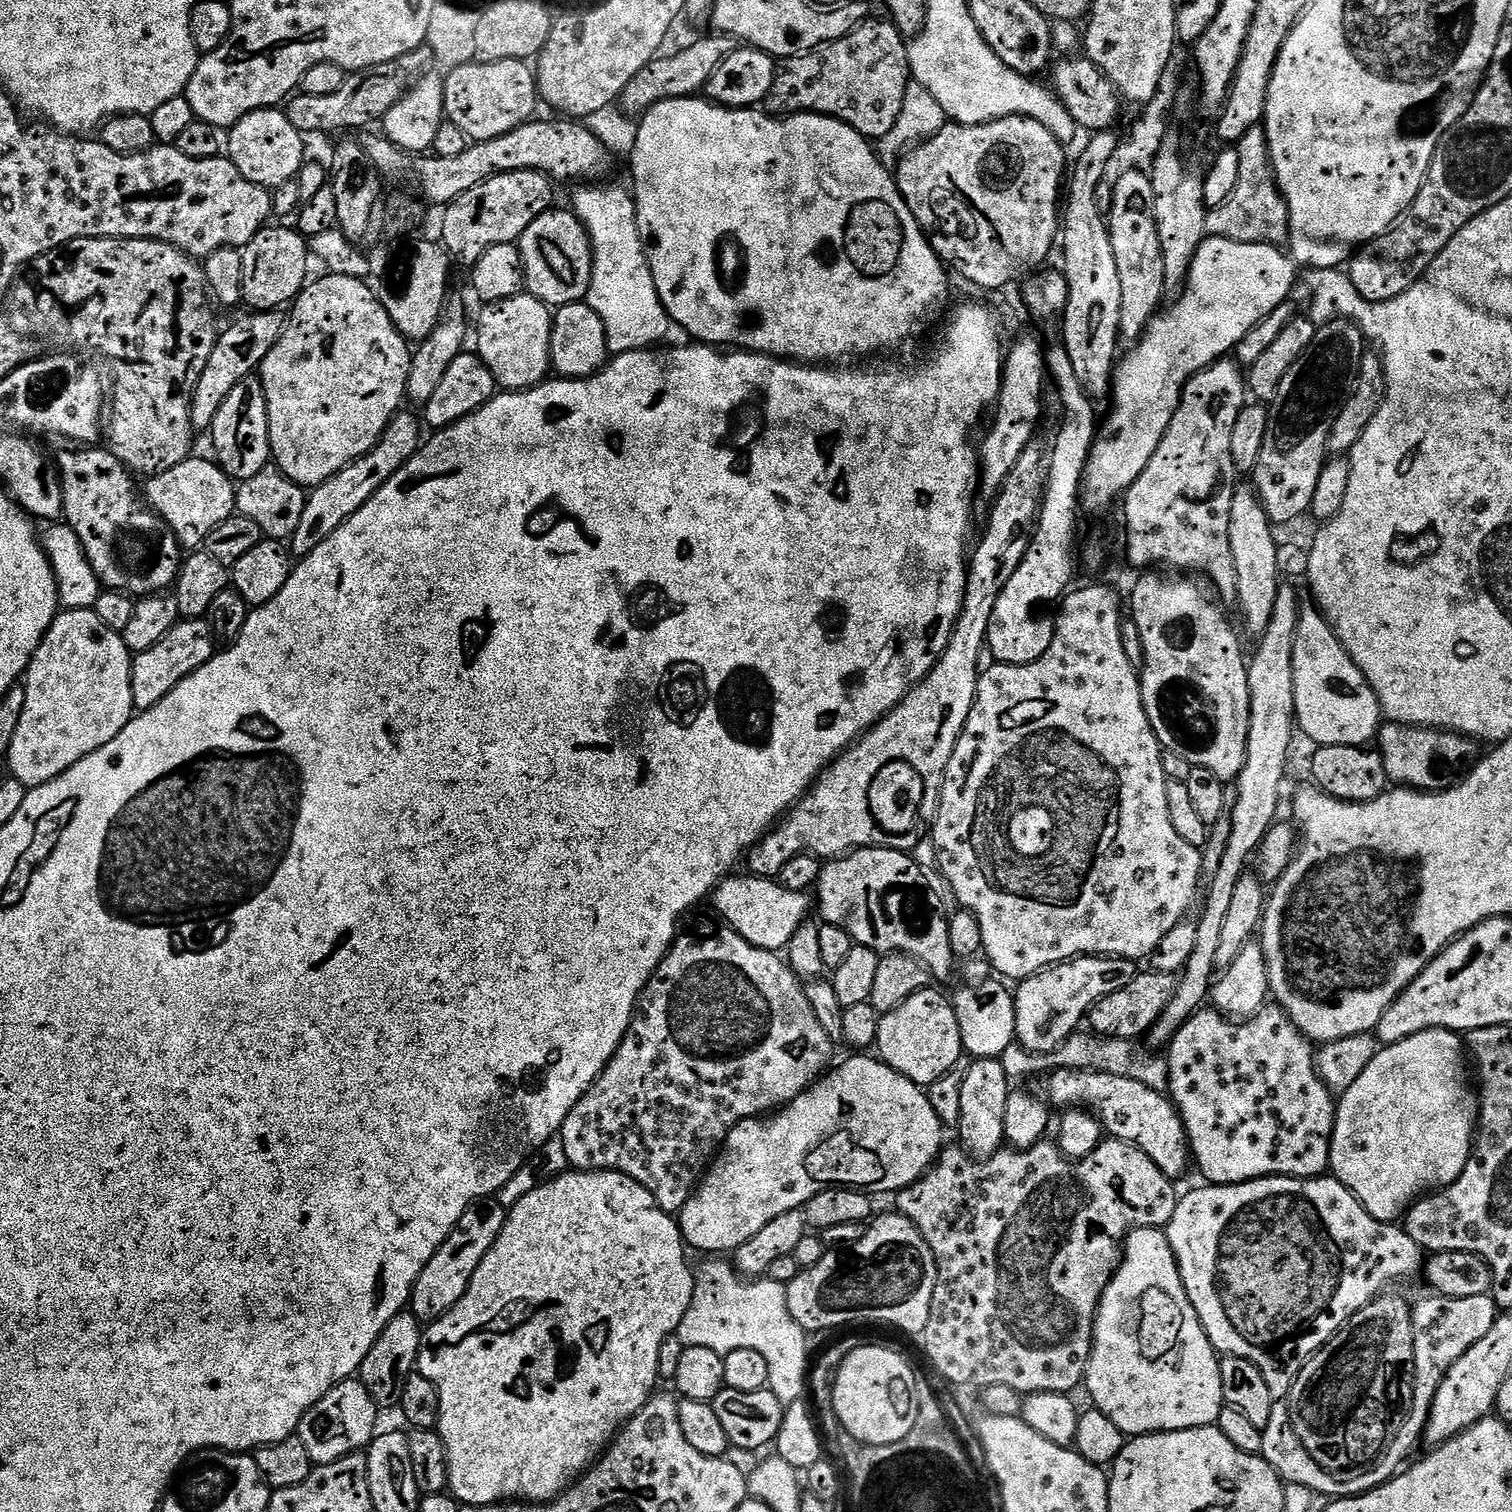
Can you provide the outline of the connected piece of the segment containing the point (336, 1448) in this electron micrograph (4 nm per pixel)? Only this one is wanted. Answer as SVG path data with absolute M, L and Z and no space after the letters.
M359 1378L335 1384L300 1420L298 1435L302 1446L310 1450L313 1465L329 1464L351 1452L367 1449L377 1435L376 1415L378 1409L370 1390Z

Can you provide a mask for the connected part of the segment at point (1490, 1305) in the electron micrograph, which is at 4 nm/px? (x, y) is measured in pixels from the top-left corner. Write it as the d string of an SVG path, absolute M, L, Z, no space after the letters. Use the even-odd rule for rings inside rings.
M1328 1174L1311 1180L1297 1180L1295 1176L1263 1176L1261 1180L1247 1180L1245 1184L1213 1184L1203 1187L1204 1188L1196 1188L1193 1192L1186 1193L1185 1196L1183 1193L1183 1195L1177 1199L1174 1214L1166 1226L1168 1245L1172 1248L1172 1254L1180 1271L1180 1277L1184 1283L1186 1294L1190 1298L1190 1302L1194 1306L1194 1310L1198 1314L1198 1318L1202 1322L1202 1326L1206 1330L1210 1342L1215 1346L1217 1353L1225 1356L1246 1358L1250 1362L1254 1362L1254 1366L1258 1366L1262 1378L1266 1378L1266 1386L1270 1386L1270 1394L1277 1400L1277 1404L1273 1406L1272 1413L1270 1414L1270 1422L1262 1429L1264 1437L1262 1438L1262 1450L1259 1455L1263 1456L1264 1461L1278 1473L1280 1479L1283 1480L1285 1484L1306 1486L1306 1490L1310 1490L1317 1497L1324 1495L1328 1495L1328 1498L1361 1496L1363 1492L1373 1492L1376 1488L1381 1488L1409 1463L1408 1455L1411 1454L1416 1443L1425 1437L1424 1428L1428 1424L1428 1415L1430 1414L1430 1406L1434 1402L1434 1394L1438 1394L1438 1386L1442 1382L1442 1378L1450 1370L1450 1366L1454 1366L1454 1362L1458 1362L1458 1358L1462 1358L1462 1354L1466 1354L1466 1350L1470 1350L1470 1346L1474 1346L1474 1342L1478 1342L1478 1338L1486 1338L1486 1334L1490 1334L1490 1326L1494 1326L1498 1315L1496 1301L1492 1299L1491 1295L1475 1296L1474 1298L1450 1298L1449 1296L1439 1294L1428 1294L1425 1300L1420 1300L1417 1304L1413 1303L1411 1305L1412 1353L1414 1354L1412 1401L1408 1407L1408 1412L1404 1416L1402 1426L1398 1426L1398 1430L1395 1436L1389 1440L1387 1448L1376 1457L1374 1466L1365 1467L1363 1470L1357 1471L1355 1474L1345 1475L1343 1478L1336 1474L1329 1474L1325 1468L1318 1466L1314 1462L1314 1458L1310 1458L1310 1454L1304 1449L1302 1442L1294 1434L1292 1423L1288 1420L1288 1405L1284 1403L1284 1401L1288 1399L1289 1387L1302 1370L1304 1363L1310 1359L1358 1309L1366 1306L1375 1296L1381 1295L1381 1293L1385 1291L1384 1284L1390 1283L1391 1280L1404 1280L1407 1276L1414 1275L1419 1268L1421 1271L1422 1260L1420 1264L1420 1256L1422 1256L1422 1250L1414 1242L1414 1238L1408 1236L1408 1233L1404 1231L1403 1227L1397 1226L1392 1222L1376 1220L1362 1207L1356 1195L1354 1195L1342 1181Z

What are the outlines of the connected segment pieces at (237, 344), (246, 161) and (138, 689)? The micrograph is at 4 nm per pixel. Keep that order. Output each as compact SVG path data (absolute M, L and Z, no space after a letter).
M249 311L247 315L241 320L234 321L225 332L223 329L216 337L213 353L210 354L210 360L206 363L206 368L198 379L197 388L192 396L190 418L196 430L211 429L218 410L222 410L222 402L226 402L226 394L230 394L230 390L234 390L238 382L242 382L259 369L266 354L270 354L270 350L276 345L280 335L284 333L286 316L283 311Z
M279 107L259 108L251 112L230 129L226 136L226 156L247 180L258 186L275 190L287 180L297 179L306 161L305 137L290 122L287 111Z
M181 619L172 627L170 634L162 638L162 642L150 646L150 650L142 650L133 655L130 678L133 709L141 713L162 702L162 698L166 698L166 694L170 694L170 690L174 690L178 682L194 674L194 670L198 670L207 660L212 659L217 648L218 641L213 636L212 627L208 625L207 619Z

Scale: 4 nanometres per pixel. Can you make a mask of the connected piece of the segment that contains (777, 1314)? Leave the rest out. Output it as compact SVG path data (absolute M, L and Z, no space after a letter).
M708 1258L701 1268L695 1269L696 1285L694 1298L690 1302L690 1310L680 1323L678 1333L685 1348L706 1346L717 1350L731 1350L733 1348L753 1348L766 1358L766 1366L770 1366L768 1387L784 1405L793 1404L795 1400L805 1395L806 1385L810 1380L810 1359L808 1360L809 1333L804 1331L788 1309L788 1290L785 1285L767 1278L742 1278L731 1263L724 1258Z

